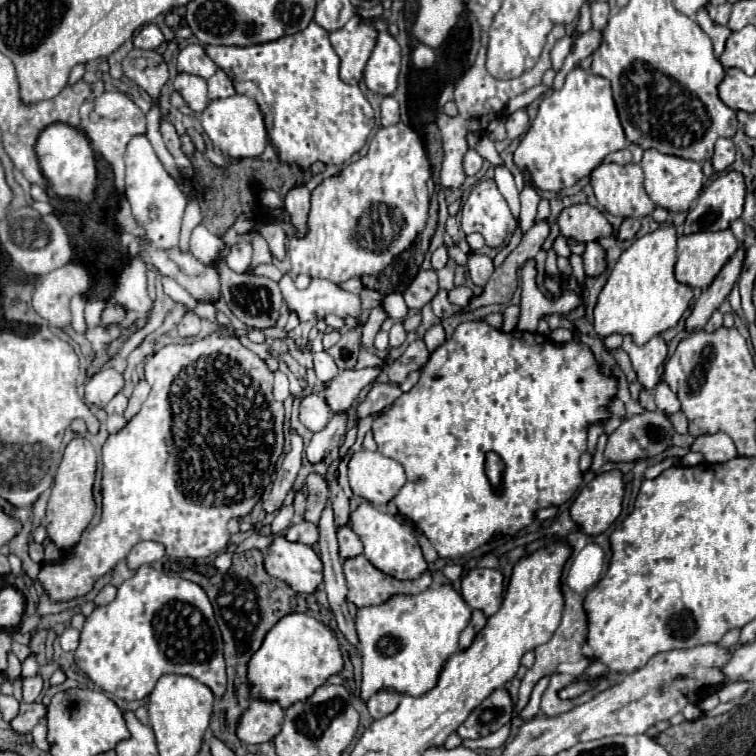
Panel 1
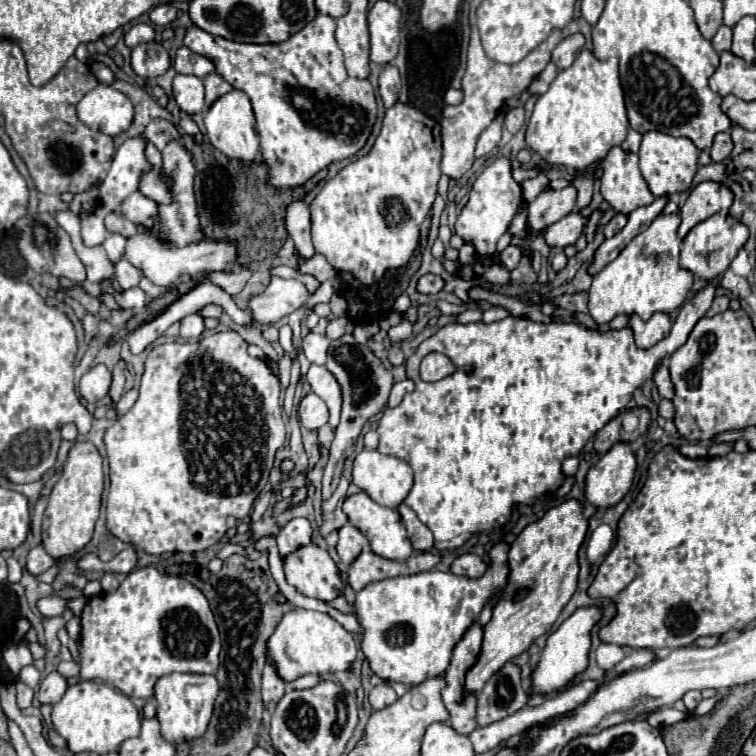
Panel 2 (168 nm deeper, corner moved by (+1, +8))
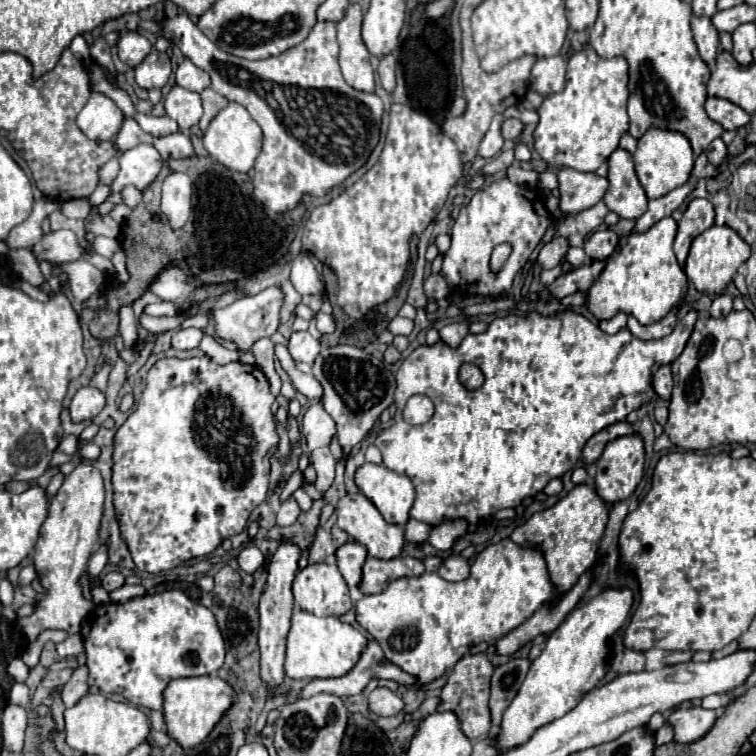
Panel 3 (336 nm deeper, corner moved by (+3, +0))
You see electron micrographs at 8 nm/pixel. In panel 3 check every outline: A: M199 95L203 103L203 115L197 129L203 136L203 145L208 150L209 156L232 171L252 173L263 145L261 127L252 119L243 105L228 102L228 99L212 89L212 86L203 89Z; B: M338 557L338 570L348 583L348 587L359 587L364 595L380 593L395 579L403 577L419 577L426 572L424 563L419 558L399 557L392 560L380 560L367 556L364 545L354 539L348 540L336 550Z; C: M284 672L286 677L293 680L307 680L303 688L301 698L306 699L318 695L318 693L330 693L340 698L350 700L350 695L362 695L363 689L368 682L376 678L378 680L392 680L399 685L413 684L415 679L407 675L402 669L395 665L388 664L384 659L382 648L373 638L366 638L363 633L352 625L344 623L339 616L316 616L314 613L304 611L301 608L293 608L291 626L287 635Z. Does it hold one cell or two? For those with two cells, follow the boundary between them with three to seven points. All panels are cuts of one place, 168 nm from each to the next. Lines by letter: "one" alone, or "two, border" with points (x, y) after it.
A: two, border (228, 104), (209, 121), (202, 133)
B: two, border (367, 556), (360, 573), (359, 586)
C: two, border (368, 639), (364, 643), (359, 657), (346, 672), (340, 676), (313, 678), (307, 682)

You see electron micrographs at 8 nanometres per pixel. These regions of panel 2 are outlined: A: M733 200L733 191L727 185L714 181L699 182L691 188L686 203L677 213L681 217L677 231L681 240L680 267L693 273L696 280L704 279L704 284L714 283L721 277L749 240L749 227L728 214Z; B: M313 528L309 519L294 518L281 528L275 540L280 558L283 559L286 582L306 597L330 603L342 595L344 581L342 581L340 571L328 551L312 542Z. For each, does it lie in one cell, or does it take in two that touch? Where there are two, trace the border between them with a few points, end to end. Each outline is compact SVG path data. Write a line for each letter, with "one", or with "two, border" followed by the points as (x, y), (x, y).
A: two, border (727, 212), (716, 212), (701, 220), (682, 240)
B: two, border (313, 542), (295, 549), (283, 560)

